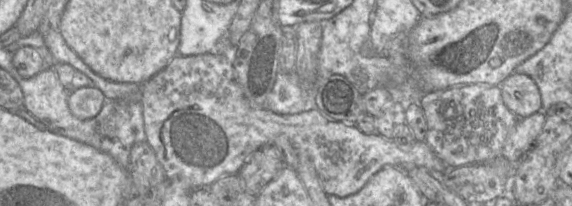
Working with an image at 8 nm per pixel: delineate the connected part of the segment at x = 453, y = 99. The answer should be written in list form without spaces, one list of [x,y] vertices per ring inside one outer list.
[[[469,84],[424,94],[418,103],[427,121],[426,142],[448,167],[491,162],[502,155],[506,140],[519,118],[503,102],[500,86]]]

